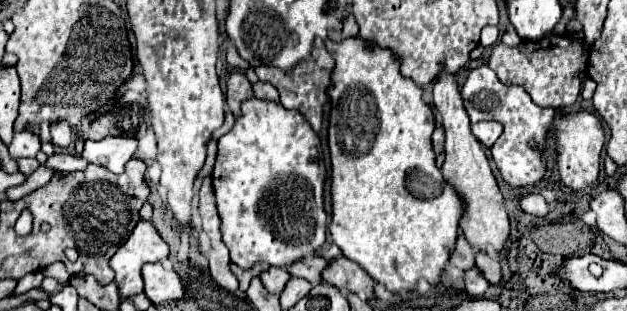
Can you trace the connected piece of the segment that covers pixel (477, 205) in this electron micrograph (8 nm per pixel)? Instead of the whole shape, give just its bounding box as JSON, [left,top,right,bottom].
[433,74,509,252]

